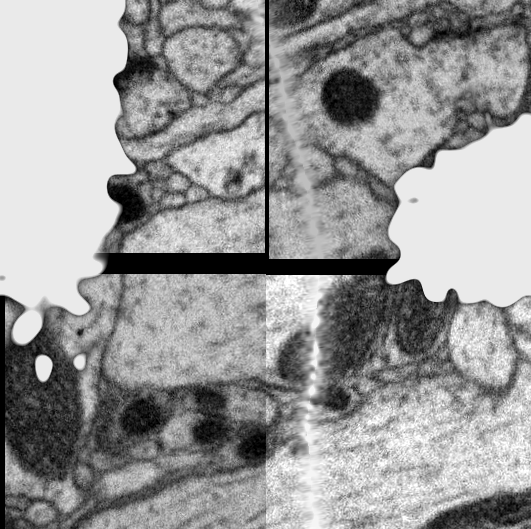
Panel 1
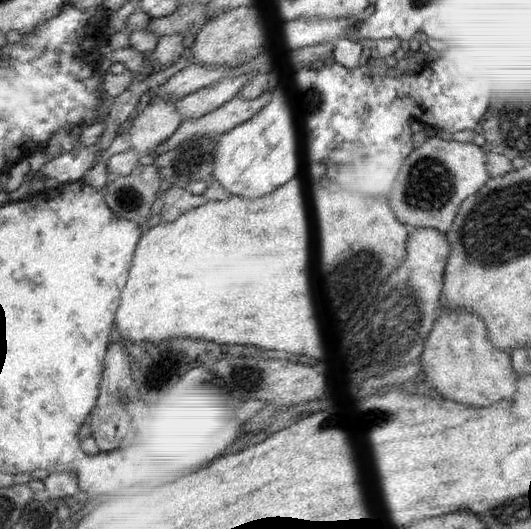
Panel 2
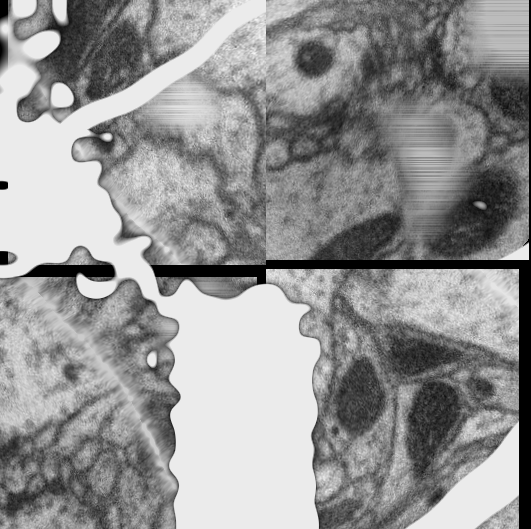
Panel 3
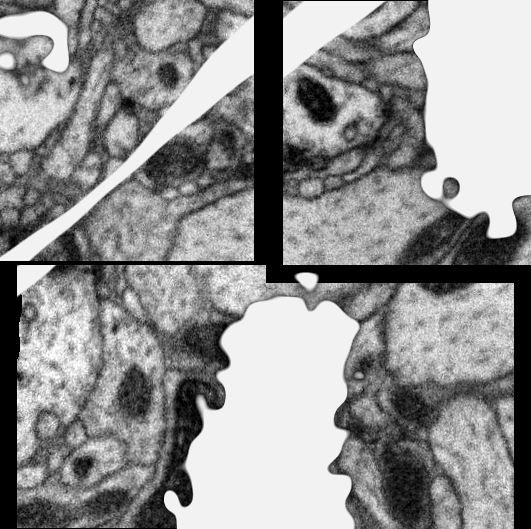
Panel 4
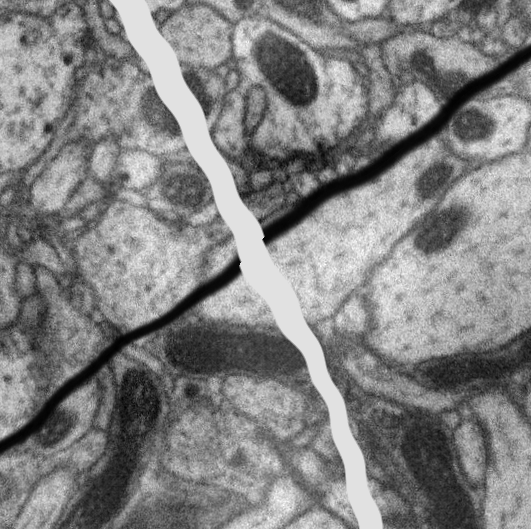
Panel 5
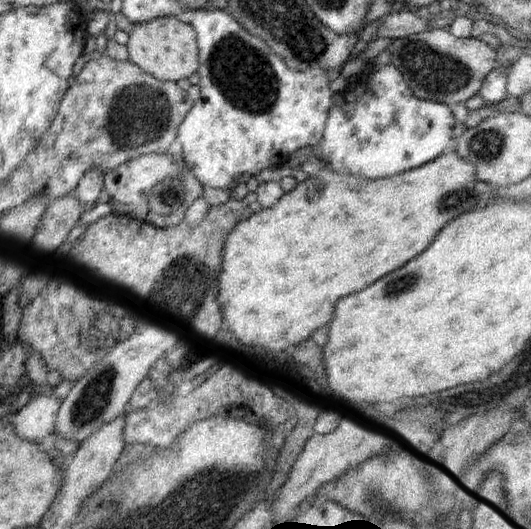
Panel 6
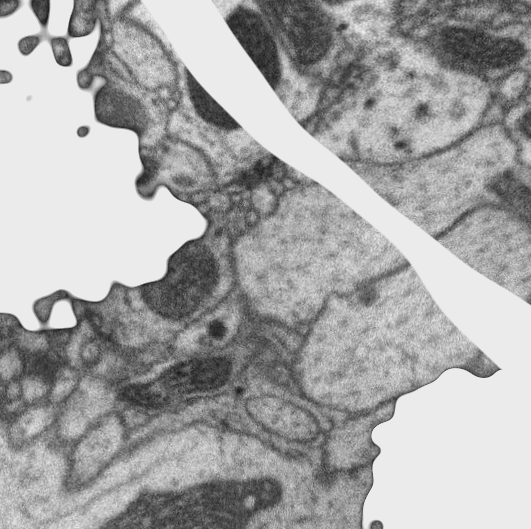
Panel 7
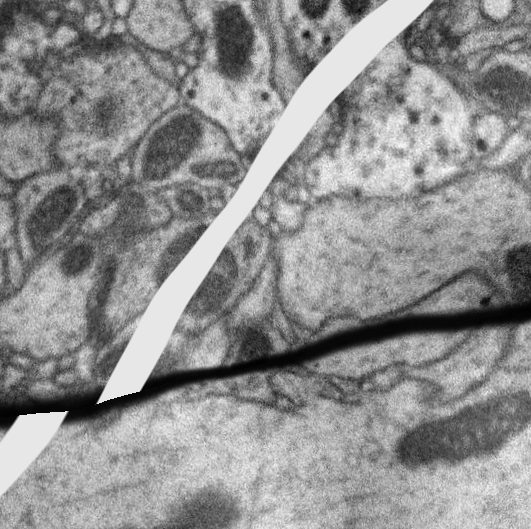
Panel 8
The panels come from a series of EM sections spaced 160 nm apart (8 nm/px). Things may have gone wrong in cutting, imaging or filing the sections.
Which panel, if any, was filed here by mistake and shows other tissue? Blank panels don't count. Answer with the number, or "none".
none

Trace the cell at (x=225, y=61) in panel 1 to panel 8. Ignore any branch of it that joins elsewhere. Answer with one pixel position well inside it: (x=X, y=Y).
(x=160, y=20)

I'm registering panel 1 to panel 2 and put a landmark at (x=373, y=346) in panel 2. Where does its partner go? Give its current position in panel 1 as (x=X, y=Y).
(x=404, y=343)

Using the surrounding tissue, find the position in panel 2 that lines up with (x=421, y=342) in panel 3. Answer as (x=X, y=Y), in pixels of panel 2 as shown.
(x=190, y=331)

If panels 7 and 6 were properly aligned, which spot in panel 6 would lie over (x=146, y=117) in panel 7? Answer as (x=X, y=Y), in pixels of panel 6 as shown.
(x=153, y=113)

